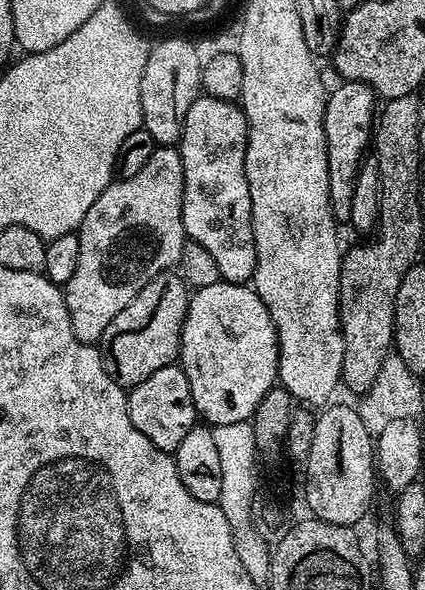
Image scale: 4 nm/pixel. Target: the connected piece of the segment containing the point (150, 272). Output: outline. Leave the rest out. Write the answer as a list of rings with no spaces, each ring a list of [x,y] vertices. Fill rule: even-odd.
[[[155,147],[152,158],[132,174],[127,180],[115,179],[92,202],[92,210],[84,214],[84,222],[78,227],[77,237],[80,242],[80,259],[72,278],[64,285],[66,306],[70,315],[72,330],[76,338],[85,344],[97,345],[102,339],[108,322],[148,286],[156,274],[173,269],[180,258],[180,250],[187,242],[187,234],[182,221],[182,191],[184,190],[184,166],[177,147]]]

